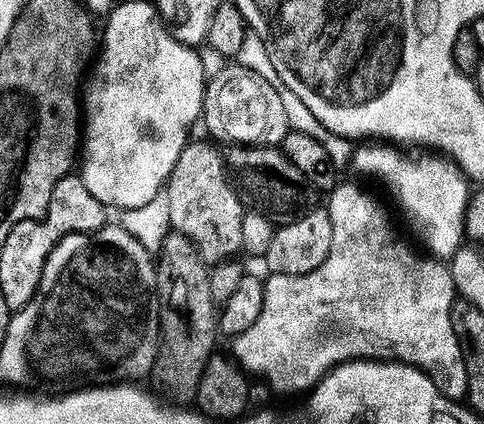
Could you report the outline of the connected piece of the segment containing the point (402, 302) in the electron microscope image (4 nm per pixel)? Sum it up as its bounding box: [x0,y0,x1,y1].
[230,183,468,401]

